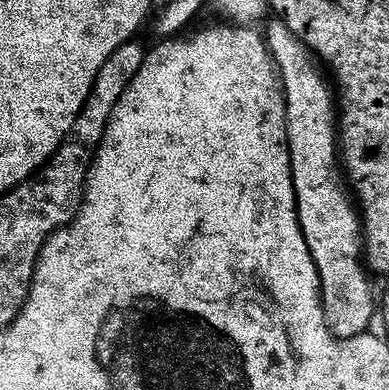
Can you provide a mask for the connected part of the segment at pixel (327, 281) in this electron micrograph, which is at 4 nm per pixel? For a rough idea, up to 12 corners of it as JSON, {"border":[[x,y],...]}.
{"border":[[276,19],[296,214],[334,336],[372,321],[362,222],[338,109],[313,54]]}

